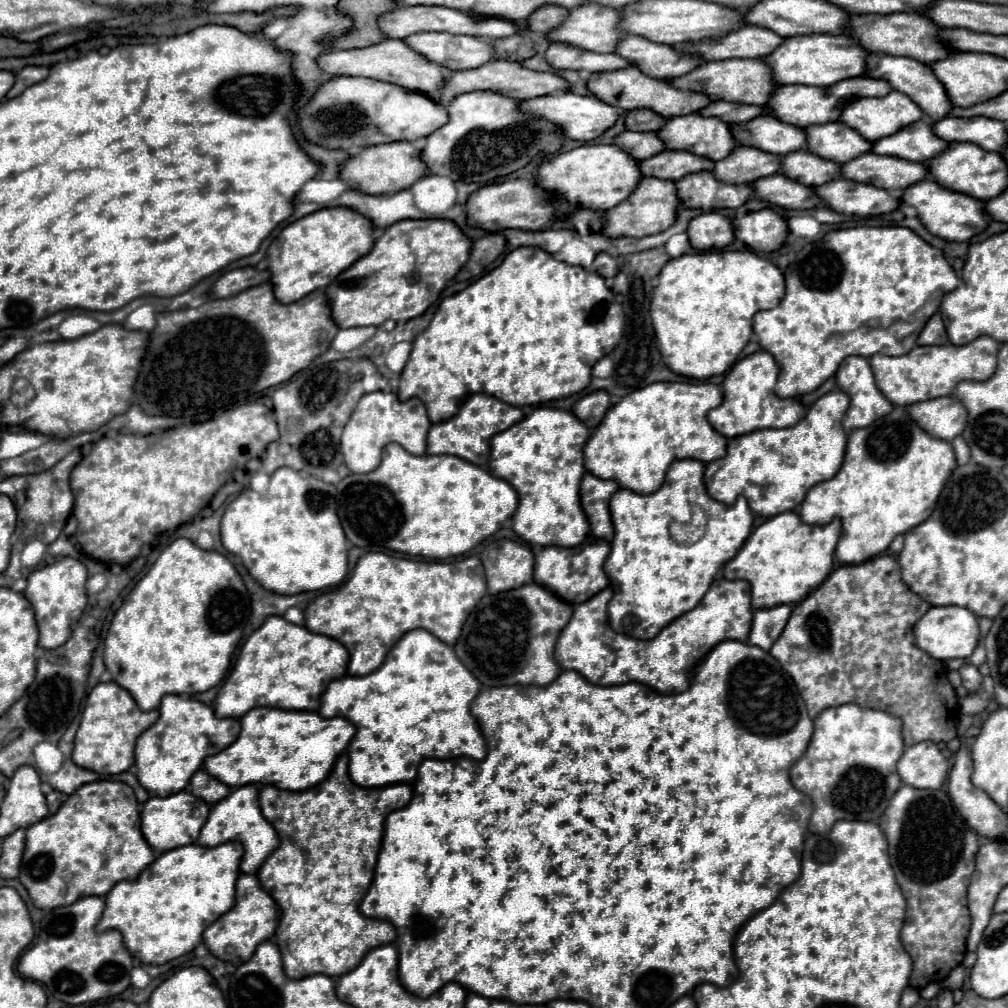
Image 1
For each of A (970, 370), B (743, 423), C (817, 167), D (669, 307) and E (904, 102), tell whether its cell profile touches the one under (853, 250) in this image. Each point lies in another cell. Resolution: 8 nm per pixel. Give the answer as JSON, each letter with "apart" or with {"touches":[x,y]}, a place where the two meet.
{"A":{"touches":[893,355]},"B":{"touches":[777,376]},"C":"apart","D":{"touches":[769,309]},"E":"apart"}

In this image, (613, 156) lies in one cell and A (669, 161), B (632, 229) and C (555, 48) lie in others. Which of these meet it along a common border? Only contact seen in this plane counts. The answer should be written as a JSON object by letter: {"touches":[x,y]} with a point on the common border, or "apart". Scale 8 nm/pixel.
{"A":{"touches":[640,170]},"B":{"touches":[627,198]},"C":"apart"}

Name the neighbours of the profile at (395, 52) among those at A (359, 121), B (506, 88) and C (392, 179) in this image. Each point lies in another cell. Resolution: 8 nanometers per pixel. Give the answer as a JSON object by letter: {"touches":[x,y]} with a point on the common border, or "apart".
{"A":{"touches":[388,82]},"B":{"touches":[442,85]},"C":"apart"}

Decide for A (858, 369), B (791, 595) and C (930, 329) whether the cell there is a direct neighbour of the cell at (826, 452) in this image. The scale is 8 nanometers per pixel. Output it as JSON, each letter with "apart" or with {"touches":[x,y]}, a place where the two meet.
{"A":{"touches":[845,410]},"B":{"touches":[781,512]},"C":"apart"}

